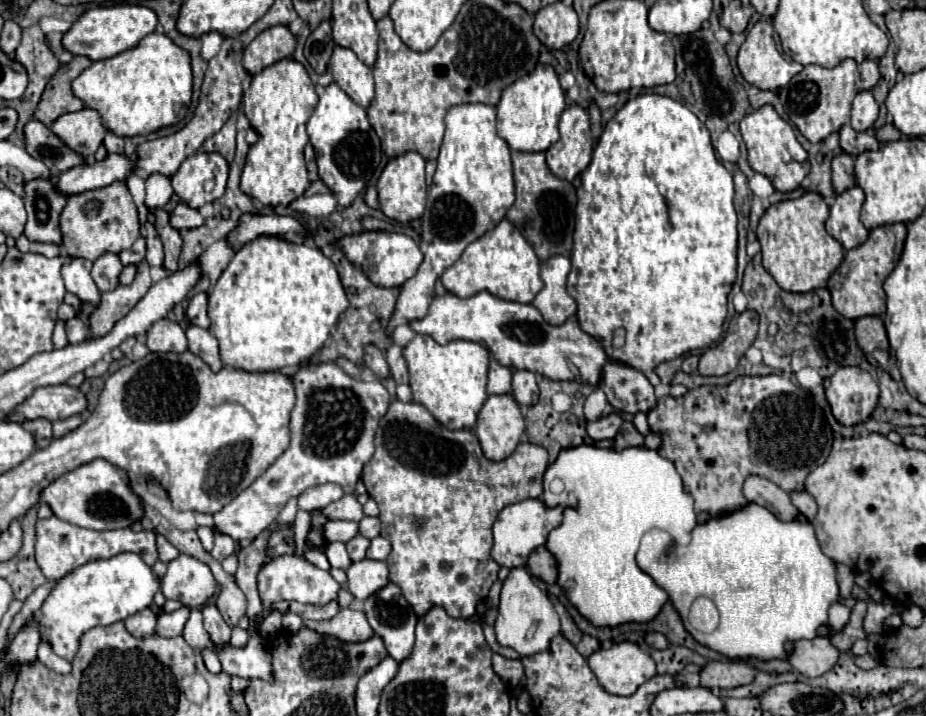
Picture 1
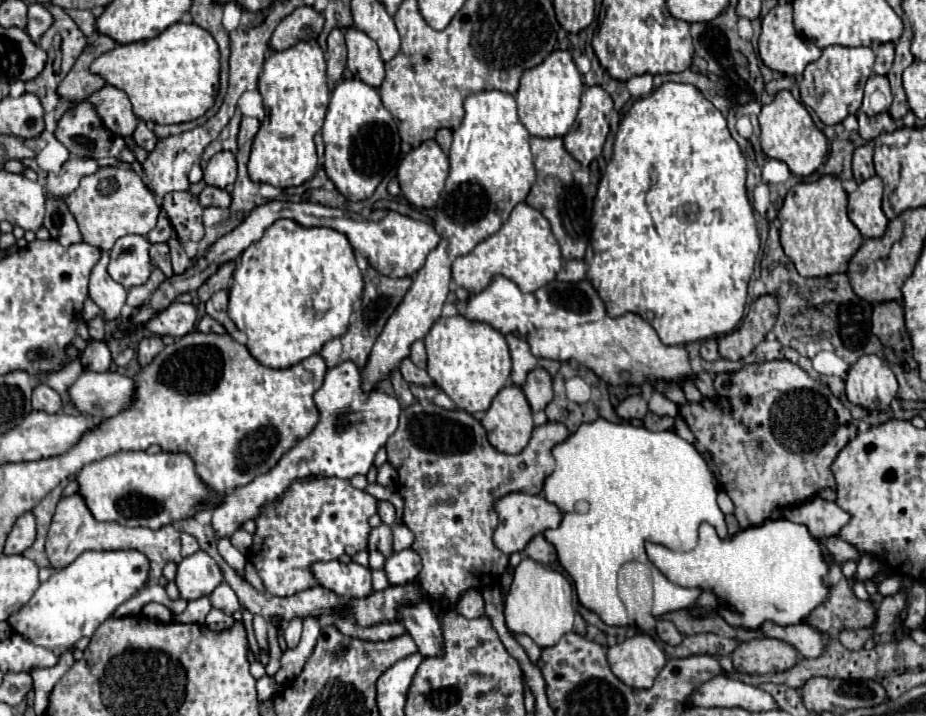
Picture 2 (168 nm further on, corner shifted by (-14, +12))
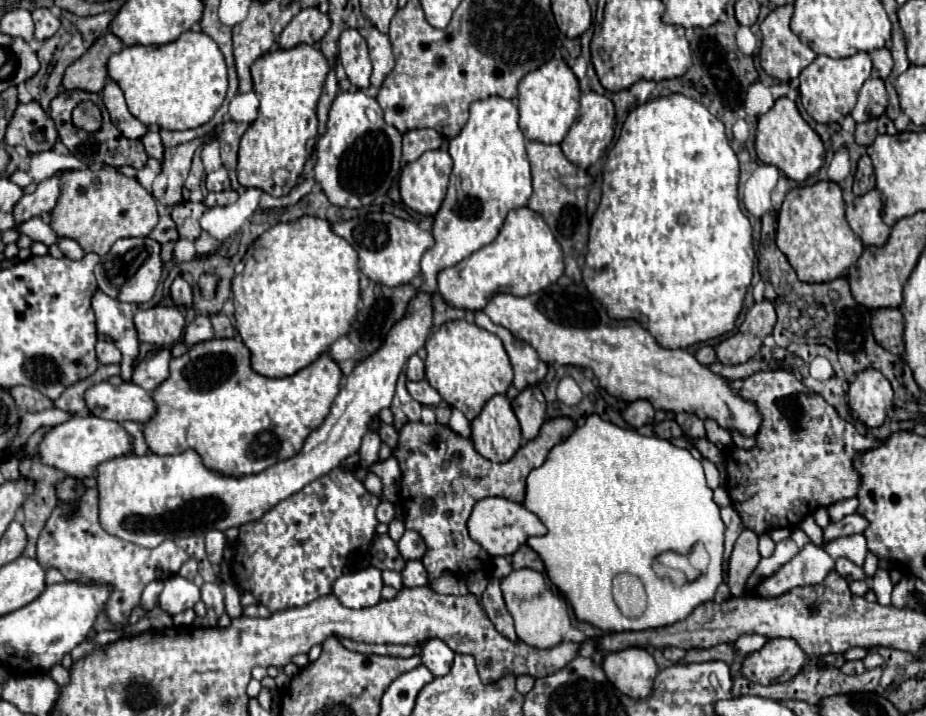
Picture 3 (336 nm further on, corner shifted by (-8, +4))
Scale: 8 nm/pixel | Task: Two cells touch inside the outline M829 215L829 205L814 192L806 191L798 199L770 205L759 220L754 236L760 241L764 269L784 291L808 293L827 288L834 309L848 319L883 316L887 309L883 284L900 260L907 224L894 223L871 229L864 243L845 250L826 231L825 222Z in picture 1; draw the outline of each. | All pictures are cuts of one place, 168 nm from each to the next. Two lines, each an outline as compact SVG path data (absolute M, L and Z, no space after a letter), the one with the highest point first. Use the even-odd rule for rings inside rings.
M805 192L798 199L780 201L770 205L759 220L754 239L760 241L761 261L764 269L770 273L776 284L791 293L808 293L818 288L827 288L832 273L841 265L845 249L832 235L828 234L825 222L830 215L830 208L818 193Z
M905 223L881 225L869 230L864 243L845 250L841 265L832 273L827 284L832 305L840 315L852 320L866 316L883 316L887 309L883 284L900 260L906 235Z

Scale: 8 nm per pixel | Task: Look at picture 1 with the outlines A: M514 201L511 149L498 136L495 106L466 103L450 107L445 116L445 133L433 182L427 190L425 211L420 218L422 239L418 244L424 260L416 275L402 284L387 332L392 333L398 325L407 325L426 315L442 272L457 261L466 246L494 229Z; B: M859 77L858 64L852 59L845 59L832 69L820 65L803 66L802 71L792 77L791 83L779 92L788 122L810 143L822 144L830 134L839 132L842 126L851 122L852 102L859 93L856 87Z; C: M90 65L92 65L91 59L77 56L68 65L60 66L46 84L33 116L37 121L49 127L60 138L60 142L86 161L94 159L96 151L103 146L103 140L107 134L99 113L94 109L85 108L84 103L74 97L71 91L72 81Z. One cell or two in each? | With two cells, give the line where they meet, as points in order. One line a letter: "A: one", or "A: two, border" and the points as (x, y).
A: one
B: one
C: two, border (85, 108), (62, 114), (49, 128)

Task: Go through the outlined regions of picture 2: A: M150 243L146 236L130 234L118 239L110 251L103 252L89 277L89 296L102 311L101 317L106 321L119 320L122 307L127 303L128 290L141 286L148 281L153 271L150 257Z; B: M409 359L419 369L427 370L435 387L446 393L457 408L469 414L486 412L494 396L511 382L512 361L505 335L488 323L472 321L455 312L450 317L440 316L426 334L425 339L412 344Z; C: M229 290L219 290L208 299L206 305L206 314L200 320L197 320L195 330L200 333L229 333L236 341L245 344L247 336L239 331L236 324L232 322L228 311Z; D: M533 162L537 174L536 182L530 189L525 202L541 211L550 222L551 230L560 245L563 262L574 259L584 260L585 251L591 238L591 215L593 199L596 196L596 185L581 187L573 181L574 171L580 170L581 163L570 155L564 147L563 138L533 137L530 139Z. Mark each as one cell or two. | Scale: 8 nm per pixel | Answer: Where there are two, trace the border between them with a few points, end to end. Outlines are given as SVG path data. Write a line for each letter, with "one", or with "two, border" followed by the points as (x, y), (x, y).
A: two, border (107, 252), (107, 273), (114, 281), (126, 289)
B: two, border (423, 340), (426, 355), (427, 369)
C: two, border (206, 314), (214, 318), (226, 331)
D: one

